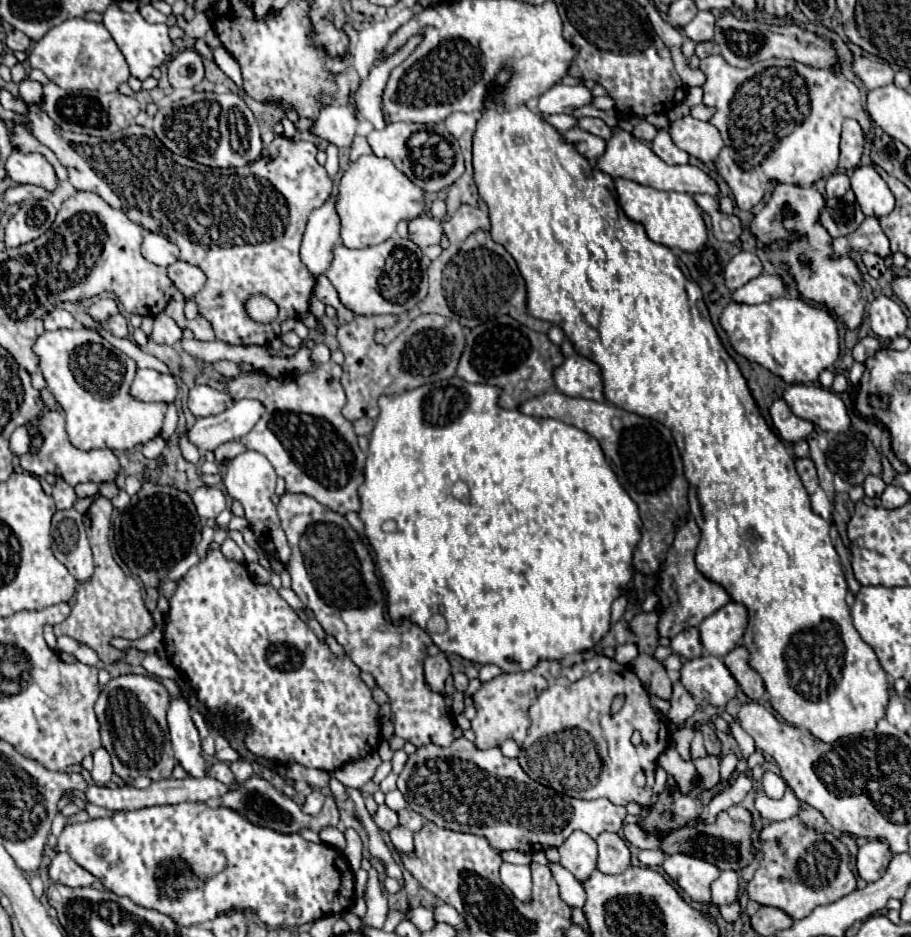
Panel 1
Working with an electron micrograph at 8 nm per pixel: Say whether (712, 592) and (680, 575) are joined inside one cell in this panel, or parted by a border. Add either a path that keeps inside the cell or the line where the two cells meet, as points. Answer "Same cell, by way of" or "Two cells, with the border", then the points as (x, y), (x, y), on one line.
Same cell, by way of (698, 578)

